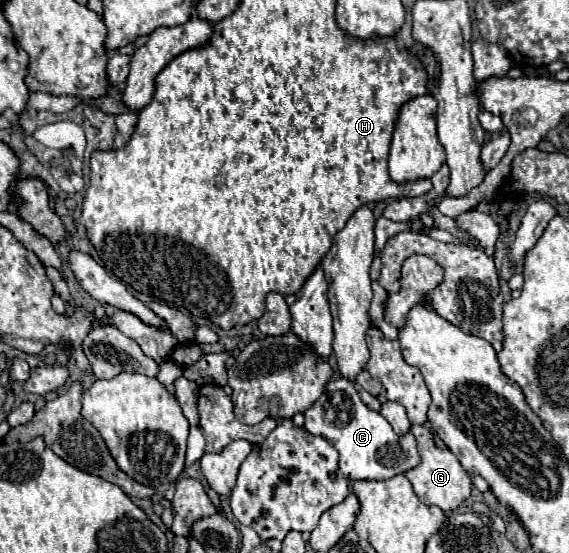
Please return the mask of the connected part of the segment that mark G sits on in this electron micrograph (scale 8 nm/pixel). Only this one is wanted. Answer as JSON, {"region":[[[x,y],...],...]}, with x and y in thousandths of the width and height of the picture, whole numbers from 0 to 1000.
{"region":[[[728,769],[721,776],[721,783],[731,790],[735,816],[738,816],[738,837],[731,844],[724,844],[724,852],[710,855],[721,866],[721,873],[728,881],[728,892],[735,895],[735,902],[745,913],[766,913],[780,928],[801,924],[826,899],[830,873],[826,873],[822,855],[815,852],[815,844],[808,841],[808,834],[801,830],[801,823],[787,808],[777,808],[763,797],[763,783],[752,772]]]}

